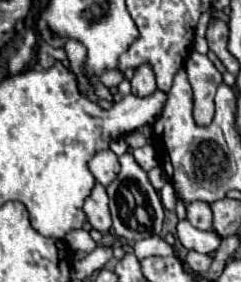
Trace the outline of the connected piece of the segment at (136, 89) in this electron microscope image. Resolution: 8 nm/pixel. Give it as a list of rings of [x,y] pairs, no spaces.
[[[143,64],[137,68],[135,76],[131,78],[131,92],[135,96],[141,96],[141,98],[155,92],[155,74],[151,72],[149,64]]]

